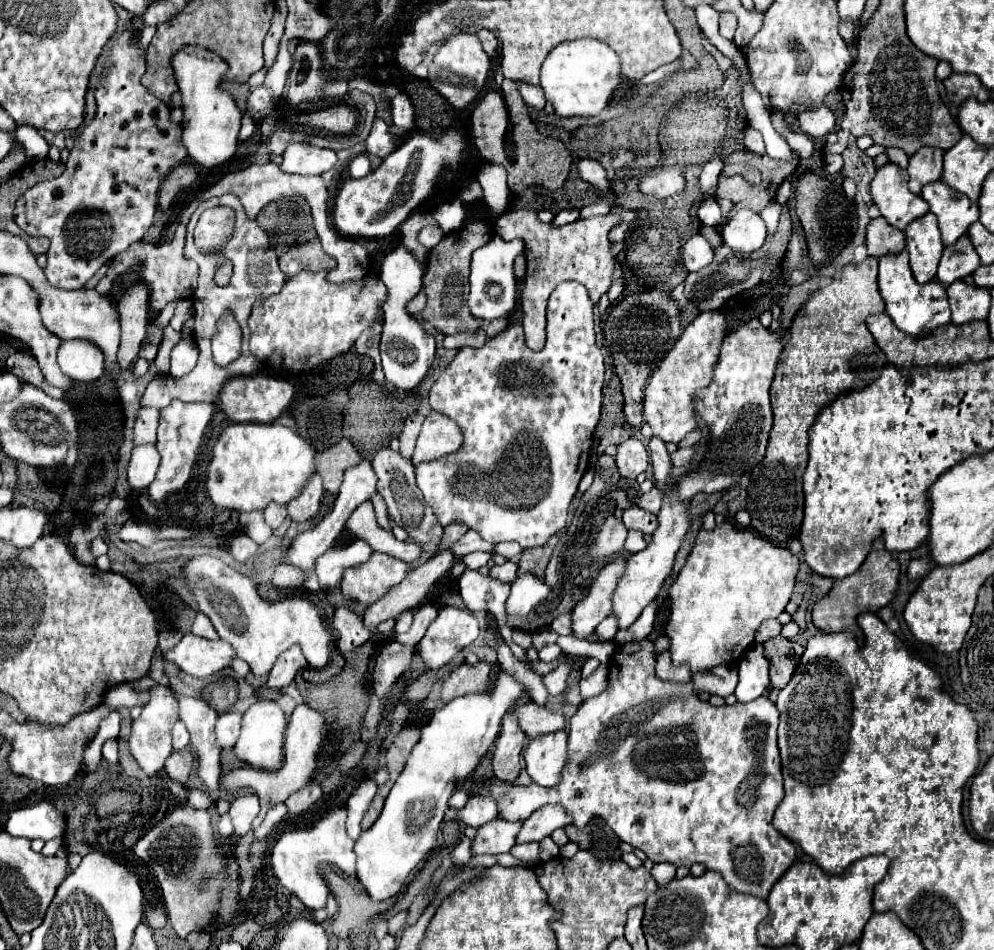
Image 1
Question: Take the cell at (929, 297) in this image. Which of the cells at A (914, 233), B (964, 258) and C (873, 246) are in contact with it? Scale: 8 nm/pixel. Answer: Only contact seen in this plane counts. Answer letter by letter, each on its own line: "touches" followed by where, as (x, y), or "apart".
A: touches (912, 271)
B: touches (941, 282)
C: touches (891, 253)

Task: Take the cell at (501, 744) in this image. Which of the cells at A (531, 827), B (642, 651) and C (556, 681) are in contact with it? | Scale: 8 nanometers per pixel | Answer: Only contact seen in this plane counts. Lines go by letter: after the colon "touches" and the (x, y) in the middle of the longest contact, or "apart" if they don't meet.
A: apart
B: touches (504, 780)
C: apart

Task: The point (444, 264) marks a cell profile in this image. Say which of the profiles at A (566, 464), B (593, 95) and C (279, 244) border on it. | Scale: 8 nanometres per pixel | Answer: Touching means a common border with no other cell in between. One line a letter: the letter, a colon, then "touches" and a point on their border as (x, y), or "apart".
A: touches (498, 333)
B: apart
C: apart

